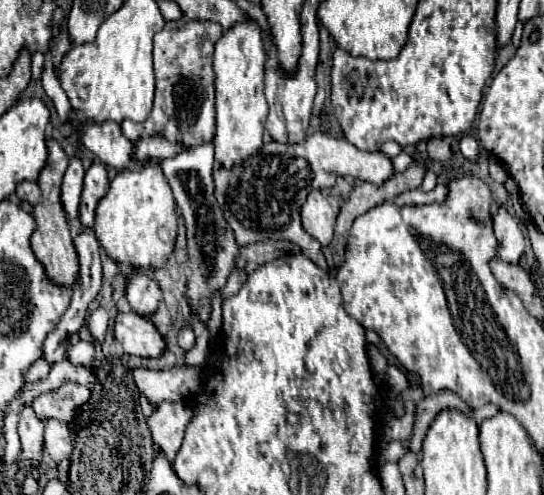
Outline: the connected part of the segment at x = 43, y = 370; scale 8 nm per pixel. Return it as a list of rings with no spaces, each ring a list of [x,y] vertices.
[[[37,359],[25,373],[23,373],[23,379],[27,381],[27,383],[33,383],[33,381],[39,381],[39,379],[43,379],[43,377],[47,377],[47,373],[49,373],[49,365],[47,365],[47,361],[43,361],[43,359]]]

